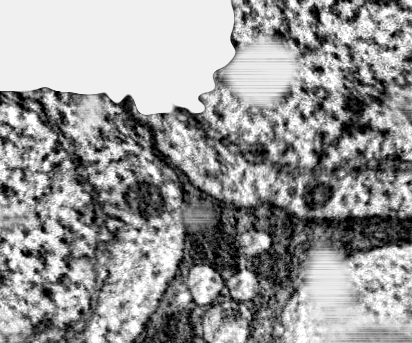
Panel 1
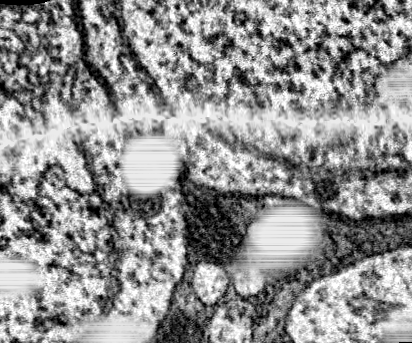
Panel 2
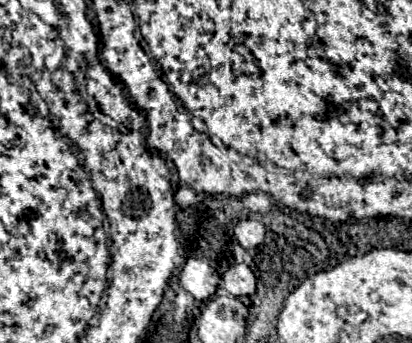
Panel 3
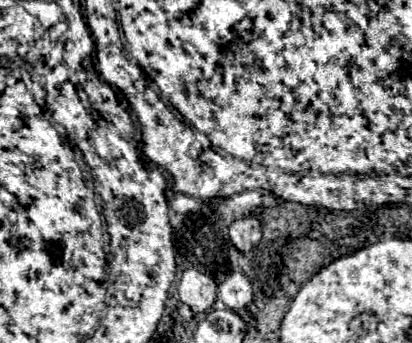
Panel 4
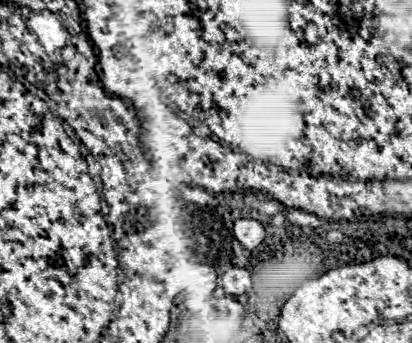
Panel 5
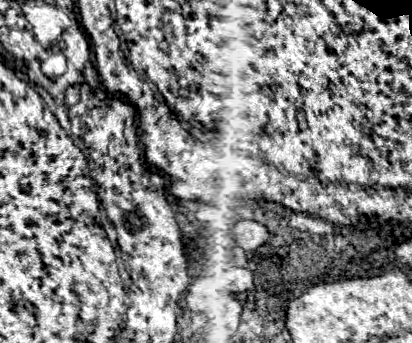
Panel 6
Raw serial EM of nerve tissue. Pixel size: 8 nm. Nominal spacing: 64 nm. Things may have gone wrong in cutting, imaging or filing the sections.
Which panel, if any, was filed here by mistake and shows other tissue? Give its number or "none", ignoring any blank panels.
none

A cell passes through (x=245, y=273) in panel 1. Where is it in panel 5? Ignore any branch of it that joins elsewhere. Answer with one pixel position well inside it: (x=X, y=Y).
(x=237, y=281)

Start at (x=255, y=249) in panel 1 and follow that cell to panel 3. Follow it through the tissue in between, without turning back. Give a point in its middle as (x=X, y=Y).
(x=249, y=233)

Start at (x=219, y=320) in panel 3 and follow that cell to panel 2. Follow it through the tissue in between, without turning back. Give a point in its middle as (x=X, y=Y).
(x=231, y=323)

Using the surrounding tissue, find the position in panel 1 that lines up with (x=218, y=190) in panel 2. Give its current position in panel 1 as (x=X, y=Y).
(x=215, y=201)

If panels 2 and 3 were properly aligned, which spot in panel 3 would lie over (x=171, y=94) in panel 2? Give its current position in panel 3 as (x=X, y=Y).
(x=183, y=86)

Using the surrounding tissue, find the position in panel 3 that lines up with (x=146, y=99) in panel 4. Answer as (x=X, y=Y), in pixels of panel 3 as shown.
(x=153, y=93)

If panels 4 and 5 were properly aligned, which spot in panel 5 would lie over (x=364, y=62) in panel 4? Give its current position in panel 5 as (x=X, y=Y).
(x=354, y=55)

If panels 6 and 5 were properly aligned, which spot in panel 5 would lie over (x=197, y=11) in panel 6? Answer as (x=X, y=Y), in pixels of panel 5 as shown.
(x=198, y=5)

